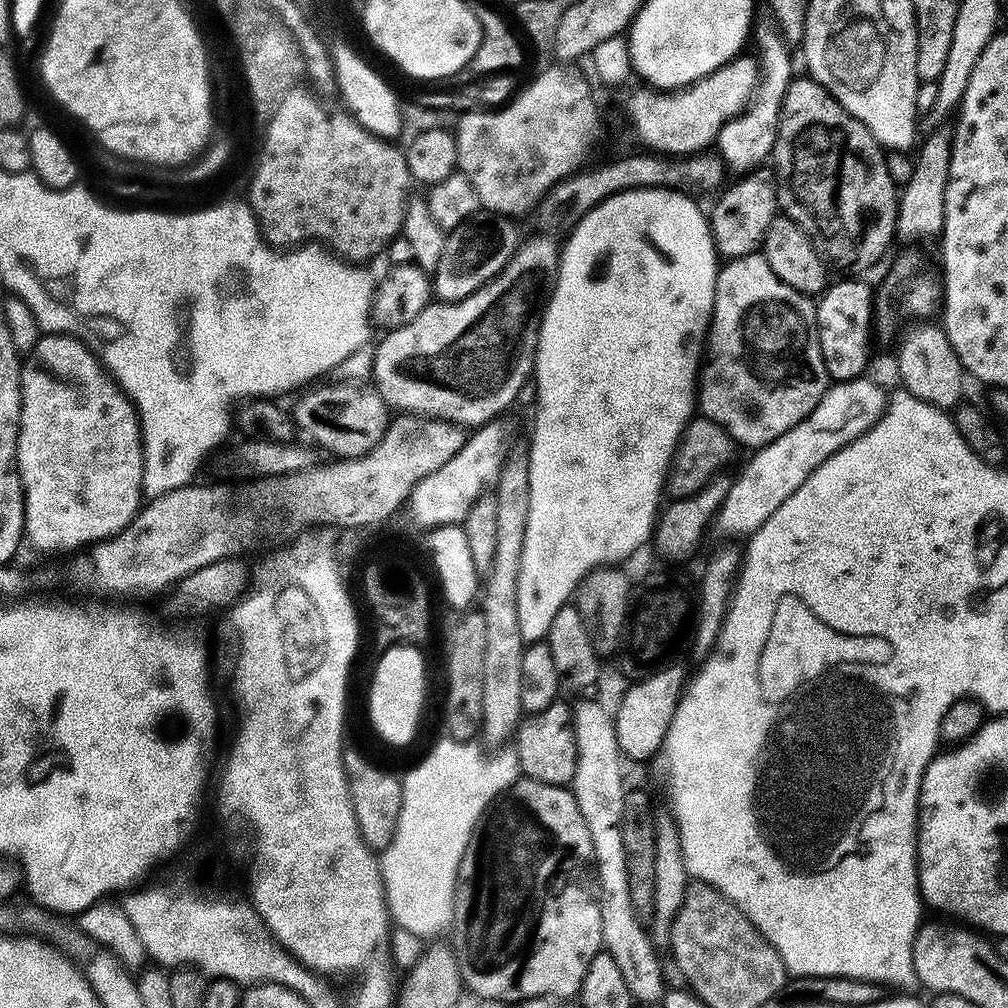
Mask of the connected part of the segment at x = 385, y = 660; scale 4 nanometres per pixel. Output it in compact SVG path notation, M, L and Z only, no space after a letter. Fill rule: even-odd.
M399 642L391 645L380 656L376 669L372 672L372 685L368 688L368 720L372 728L388 744L400 748L416 736L416 727L420 724L420 711L424 708L424 656L419 647Z

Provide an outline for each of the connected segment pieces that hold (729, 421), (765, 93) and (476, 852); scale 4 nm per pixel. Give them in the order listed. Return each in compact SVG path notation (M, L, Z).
M762 254L728 260L725 265L725 268L723 265L716 274L712 318L706 337L706 355L703 357L702 371L698 376L698 408L704 417L714 421L718 426L722 426L722 430L729 432L737 445L744 447L745 444L748 450L755 450L765 448L770 442L774 442L774 438L786 434L786 430L798 426L798 422L802 422L802 418L810 415L814 406L818 406L822 394L826 394L830 381L826 362L822 362L822 346L818 338L818 318L813 297L803 296L801 292L794 290L794 286L786 286L786 282L782 282L782 278L778 278L778 274L774 274L774 270L770 270L770 262L766 262L766 258Z
M757 23L754 28L754 44L756 40L757 48L755 51L758 53L761 75L756 95L740 115L726 122L726 126L722 126L715 143L725 169L729 173L736 172L732 174L751 172L753 168L761 167L771 157L780 121L780 104L784 101L786 90L794 79L792 56L788 53L790 45L775 23L767 23Z
M521 778L489 804L484 815L477 822L476 829L472 831L472 837L458 866L454 932L455 928L456 961L460 967L464 987L469 993L472 991L474 995L481 996L484 1000L513 1000L513 1002L539 996L547 996L553 1000L579 997L582 978L586 978L586 970L589 969L590 962L594 962L594 958L601 952L604 939L602 938L600 894L594 863L594 842L590 842L590 830L586 830L586 822L582 822L582 810L578 810L576 795L567 787Z

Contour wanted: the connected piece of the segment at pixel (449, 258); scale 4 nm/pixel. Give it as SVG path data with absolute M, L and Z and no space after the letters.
M477 214L451 229L444 237L442 258L430 276L435 299L445 304L457 304L484 284L489 284L508 265L522 243L522 235L516 229L516 224L517 221L510 216Z

